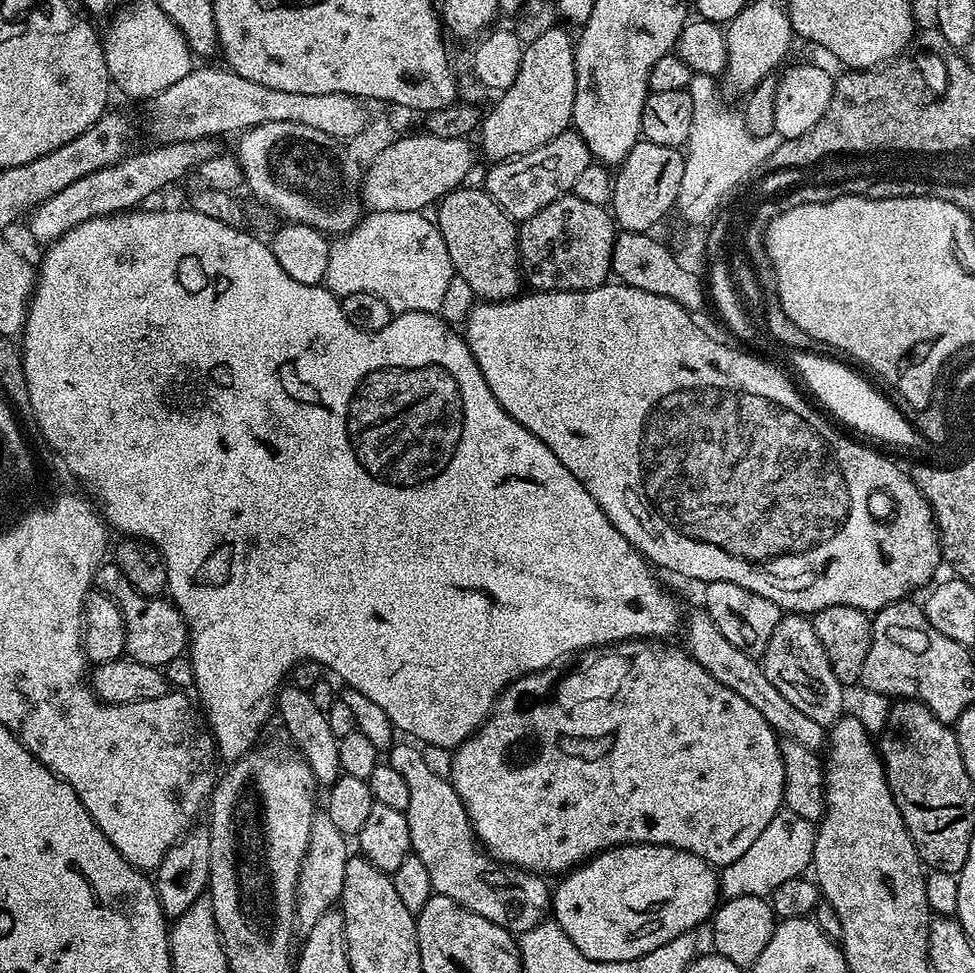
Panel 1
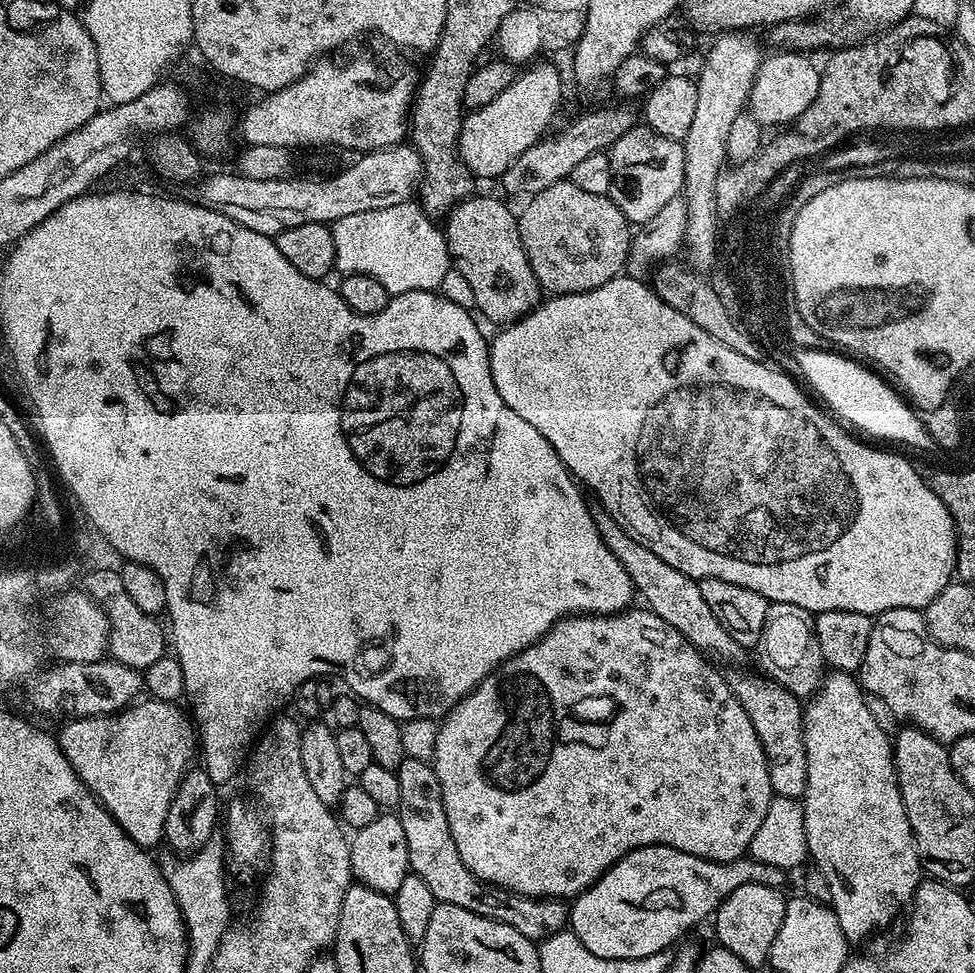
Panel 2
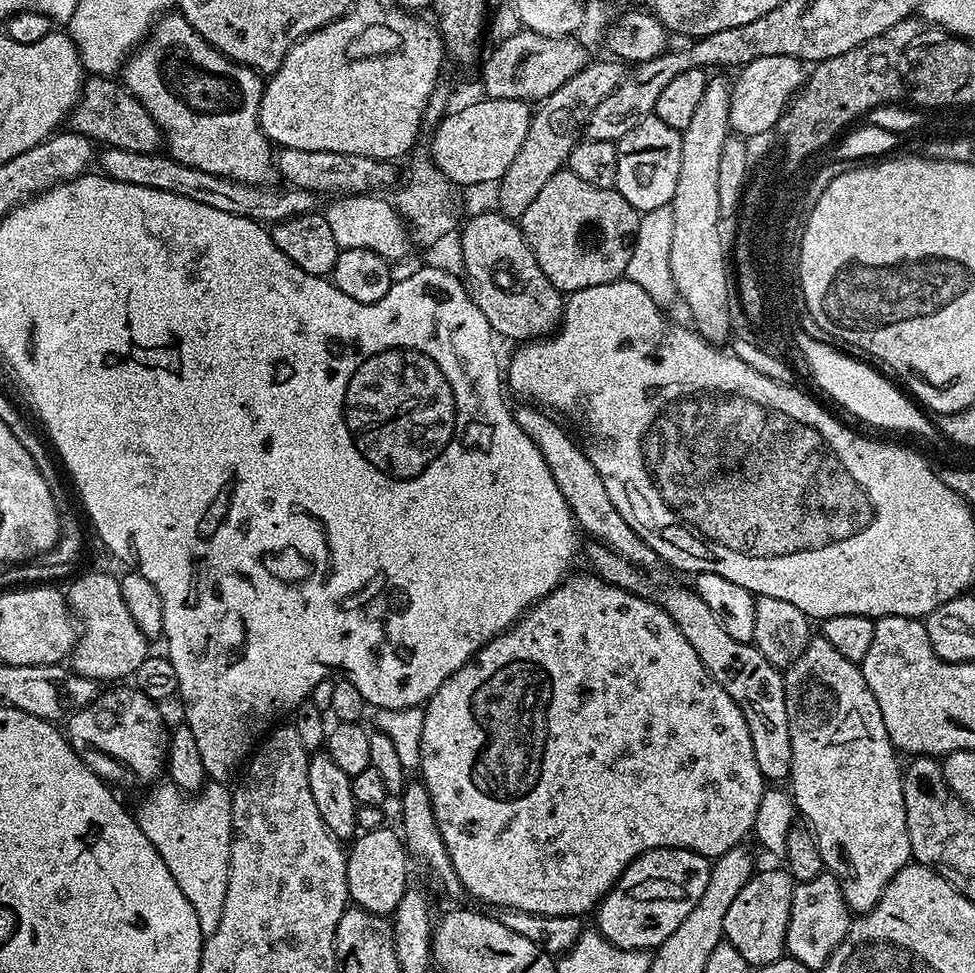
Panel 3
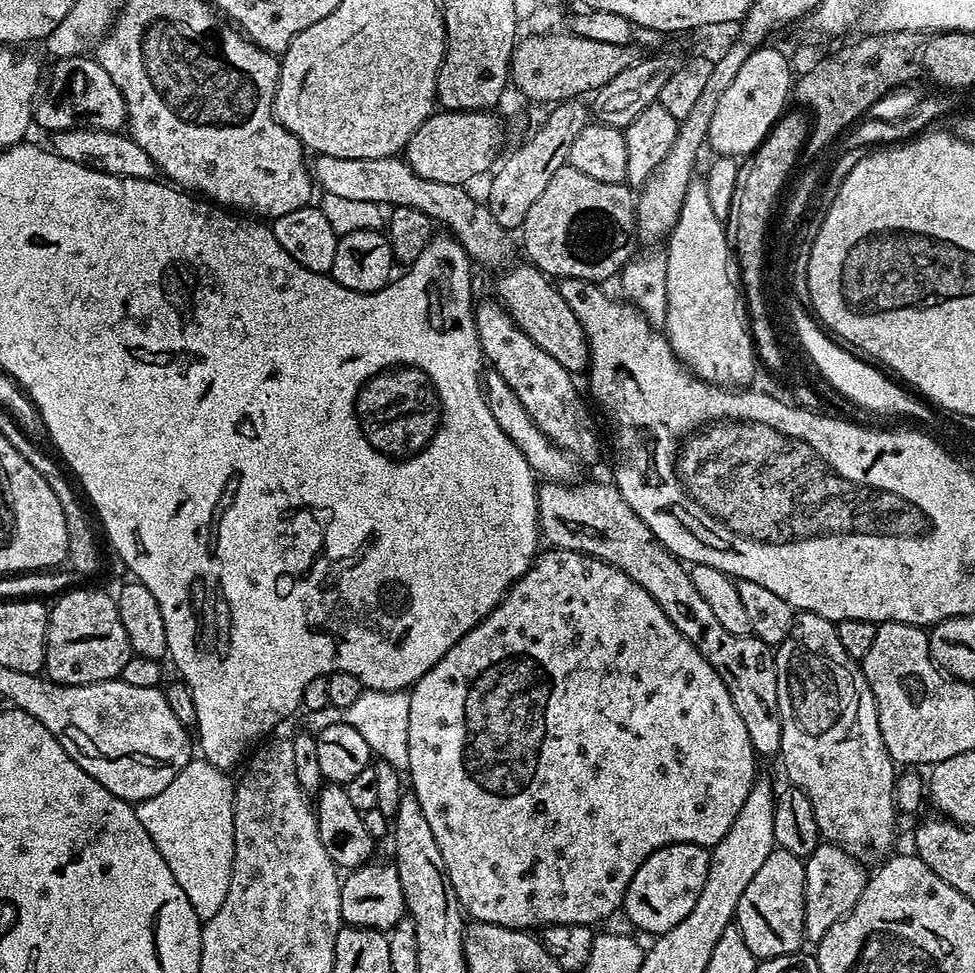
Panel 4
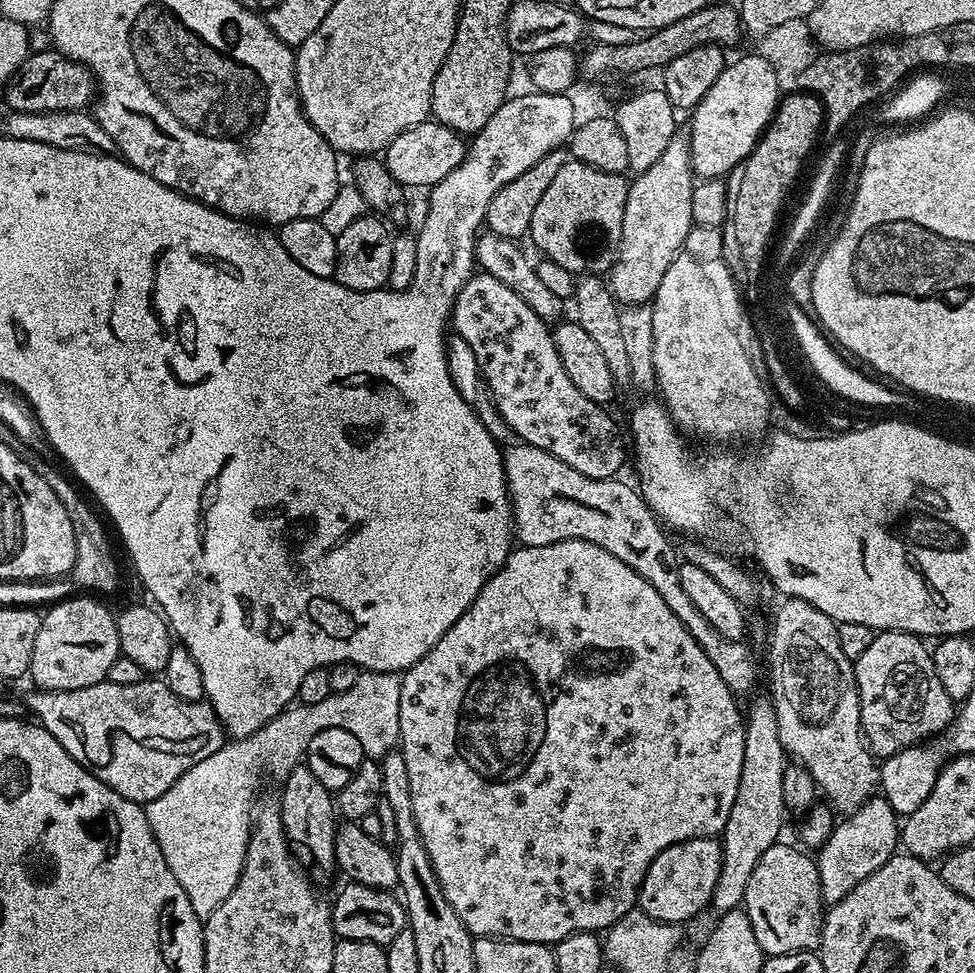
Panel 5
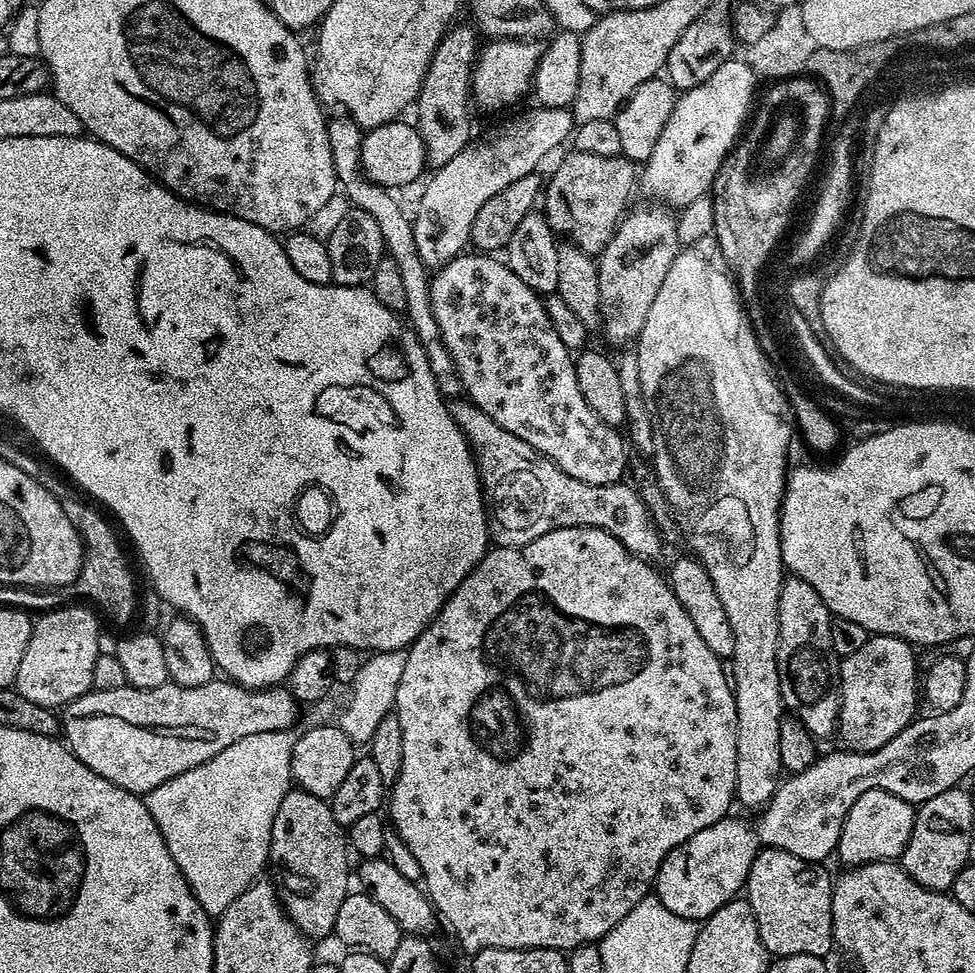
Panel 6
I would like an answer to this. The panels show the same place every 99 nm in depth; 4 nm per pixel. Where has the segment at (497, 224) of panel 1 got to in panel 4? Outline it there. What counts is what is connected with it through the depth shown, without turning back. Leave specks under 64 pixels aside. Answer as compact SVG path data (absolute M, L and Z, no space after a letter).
M523 262L517 268L501 271L496 280L495 299L504 305L512 321L519 326L558 366L573 374L583 373L588 366L588 339L578 322L576 310L566 298L562 298L559 287L544 273Z

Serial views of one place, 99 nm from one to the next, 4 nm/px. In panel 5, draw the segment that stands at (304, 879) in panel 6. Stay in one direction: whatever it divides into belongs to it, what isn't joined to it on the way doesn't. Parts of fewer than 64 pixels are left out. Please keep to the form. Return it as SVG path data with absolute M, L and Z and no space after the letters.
M301 762L297 768L290 770L288 777L282 781L278 811L282 818L284 837L292 849L293 856L305 869L313 868L316 872L333 871L337 867L335 860L335 836L338 827L338 813L334 807L333 793L329 792L307 763Z

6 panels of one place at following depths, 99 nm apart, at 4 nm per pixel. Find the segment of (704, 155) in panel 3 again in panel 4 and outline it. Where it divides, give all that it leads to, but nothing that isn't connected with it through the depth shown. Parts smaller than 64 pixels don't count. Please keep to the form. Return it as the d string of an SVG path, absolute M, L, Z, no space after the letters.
M696 178L693 179L692 183L688 185L688 189L686 190L686 198L682 202L682 210L678 214L678 218L676 219L676 225L672 227L671 232L668 233L666 237L666 245L668 244L668 253L666 253L666 298L668 299L668 309L666 310L666 322L664 323L663 331L666 333L668 337L668 341L670 342L670 346L674 350L674 354L679 358L681 364L684 365L685 368L696 373L697 376L702 380L708 381L709 384L714 384L717 386L748 386L752 383L752 376L755 373L756 368L758 367L758 357L756 355L755 348L752 347L752 334L749 331L749 317L746 315L746 304L742 299L741 289L738 287L737 281L734 279L732 281L732 276L728 273L728 260L730 264L730 251L728 247L728 236L725 232L725 221L719 220L719 218L714 215L714 210L710 207L710 198L706 195L706 186L704 185L703 179Z

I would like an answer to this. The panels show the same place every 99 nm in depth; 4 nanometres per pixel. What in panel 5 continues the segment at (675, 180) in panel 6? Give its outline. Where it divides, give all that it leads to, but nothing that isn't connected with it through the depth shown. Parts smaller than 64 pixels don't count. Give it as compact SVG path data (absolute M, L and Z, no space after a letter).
M755 54L755 56L744 56L741 60L736 60L729 63L718 74L718 78L714 82L714 86L710 86L710 90L706 90L706 94L701 100L698 101L696 107L691 109L690 116L692 116L692 136L690 135L690 147L692 149L692 170L697 177L700 178L724 178L728 173L732 171L734 166L738 166L743 162L746 157L752 152L752 148L760 141L760 135L764 133L765 128L768 127L768 123L772 120L772 115L776 112L776 106L780 102L782 93L778 86L778 82L775 80L775 71L772 68L770 62L766 60L761 54Z

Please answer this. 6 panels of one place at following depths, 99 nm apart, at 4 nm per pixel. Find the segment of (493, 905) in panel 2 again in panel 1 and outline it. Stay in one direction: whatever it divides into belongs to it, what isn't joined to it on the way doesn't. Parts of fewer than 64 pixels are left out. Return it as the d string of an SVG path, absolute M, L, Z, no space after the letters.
M393 743L388 749L386 763L400 771L402 778L406 778L406 787L410 789L410 806L406 815L410 826L412 852L418 858L422 858L423 864L426 865L426 874L430 874L433 893L450 898L468 912L478 914L513 934L534 930L534 926L545 923L550 912L550 884L544 881L547 879L535 872L526 872L523 868L514 868L510 864L501 864L493 860L478 843L472 831L472 824L468 821L462 798L458 798L451 779L433 774L430 766L426 766L423 751L415 743L400 743Z

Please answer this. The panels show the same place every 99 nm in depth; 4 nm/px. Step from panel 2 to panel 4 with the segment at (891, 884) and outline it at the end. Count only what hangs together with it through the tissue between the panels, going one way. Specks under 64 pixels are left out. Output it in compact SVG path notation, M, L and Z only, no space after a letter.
M800 612L792 622L792 628L778 647L775 649L776 673L778 674L778 710L782 718L782 742L778 753L778 760L784 763L784 772L788 775L787 783L794 787L801 788L805 792L806 798L810 800L810 806L814 810L814 818L817 819L818 830L821 837L827 843L836 844L839 848L845 848L852 856L864 858L867 852L887 853L888 847L892 844L892 839L896 836L896 816L898 809L896 806L896 778L898 775L897 765L890 758L886 746L882 742L882 734L878 726L878 710L874 702L874 694L864 677L864 669L857 661L842 650L842 642L838 642L838 634L833 621L822 618L813 612Z

